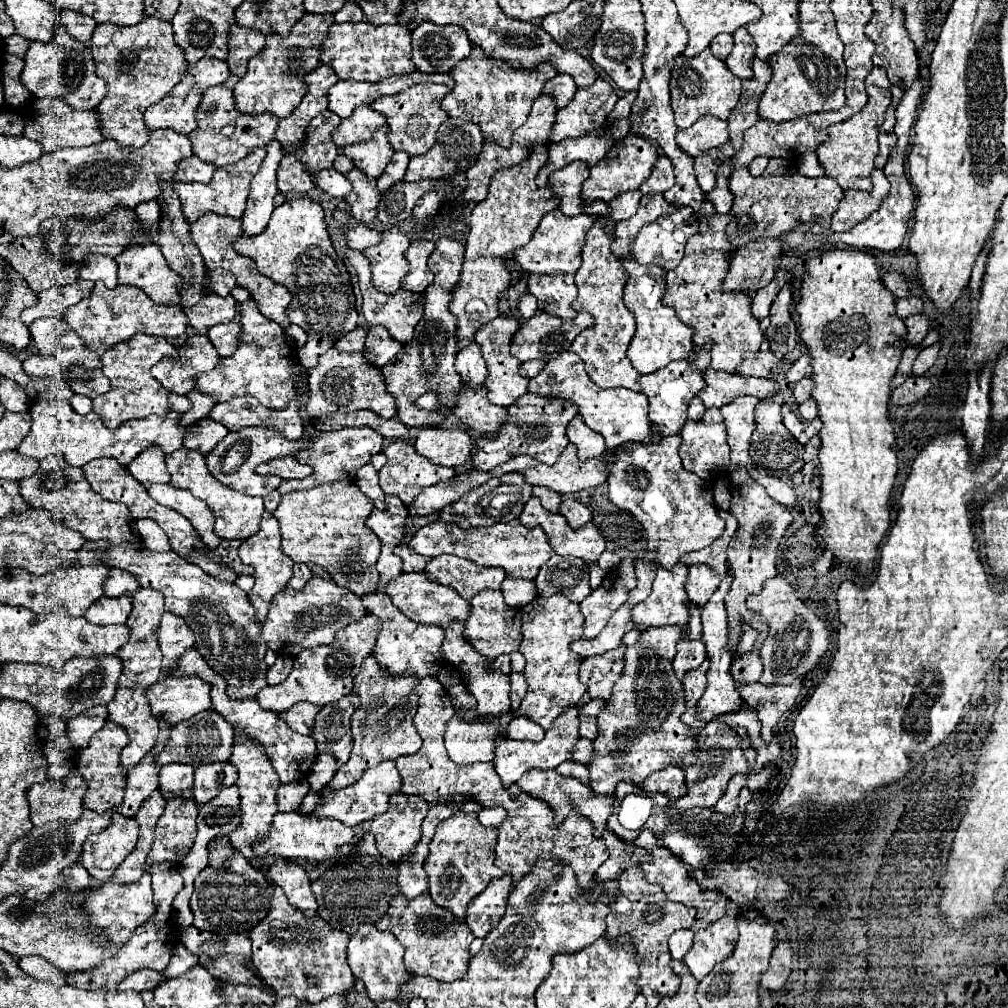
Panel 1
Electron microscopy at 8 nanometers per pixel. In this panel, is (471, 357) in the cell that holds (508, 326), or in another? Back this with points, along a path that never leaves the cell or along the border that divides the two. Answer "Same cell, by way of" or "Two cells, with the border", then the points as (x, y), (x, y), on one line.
Two cells, with the border (474, 342), (477, 342), (477, 345), (481, 346), (482, 358), (485, 360), (488, 369), (488, 377), (485, 381), (485, 386)

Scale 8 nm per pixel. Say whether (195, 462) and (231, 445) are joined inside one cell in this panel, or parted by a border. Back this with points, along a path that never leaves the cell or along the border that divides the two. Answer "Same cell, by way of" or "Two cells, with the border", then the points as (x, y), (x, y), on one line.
Two cells, with the border (206, 456), (207, 469), (219, 483), (247, 495), (264, 497)

